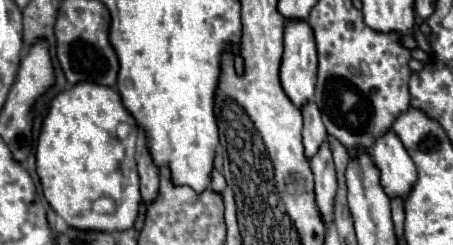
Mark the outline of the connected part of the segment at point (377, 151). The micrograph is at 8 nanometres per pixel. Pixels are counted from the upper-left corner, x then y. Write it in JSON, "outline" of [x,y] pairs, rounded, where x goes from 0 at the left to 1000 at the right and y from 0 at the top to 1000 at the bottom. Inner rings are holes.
{"outline":[[[868,531],[841,547],[819,596],[819,637],[841,702],[841,751],[859,808],[898,800],[921,735],[921,694],[881,555]]]}

